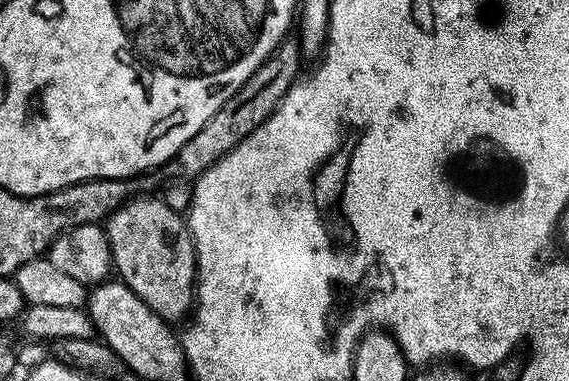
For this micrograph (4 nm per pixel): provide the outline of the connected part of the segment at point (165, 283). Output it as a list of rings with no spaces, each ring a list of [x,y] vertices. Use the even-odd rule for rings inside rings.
[[[138,195],[130,197],[106,217],[103,222],[105,235],[109,240],[109,250],[113,256],[113,269],[116,276],[125,282],[151,311],[155,311],[167,322],[184,322],[195,305],[195,278],[197,275],[197,256],[193,250],[193,236],[182,214],[171,211],[167,203],[157,195]]]

